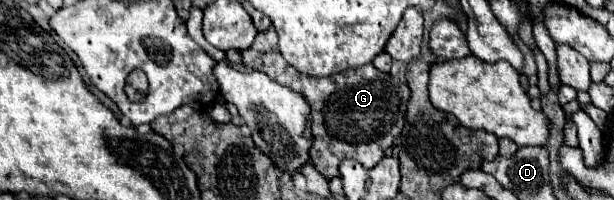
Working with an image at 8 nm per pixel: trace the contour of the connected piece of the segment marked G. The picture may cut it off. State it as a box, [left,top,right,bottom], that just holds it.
[242,26,410,178]

